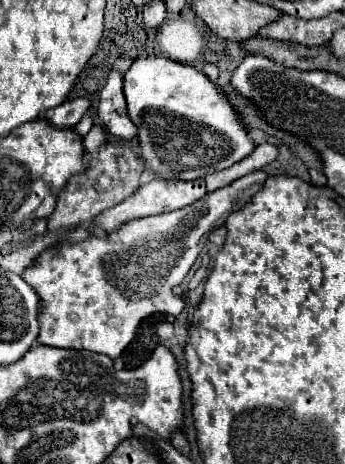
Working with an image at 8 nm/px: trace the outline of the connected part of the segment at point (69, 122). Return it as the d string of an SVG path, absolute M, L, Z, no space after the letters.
M70 99L64 105L58 105L56 109L50 109L44 113L44 119L50 121L52 127L56 129L70 129L74 127L86 113L86 109L90 107L88 99Z

